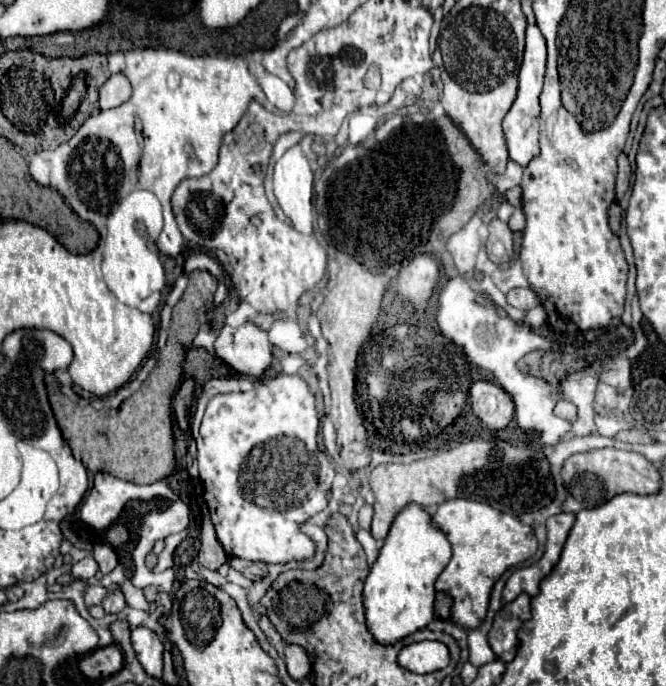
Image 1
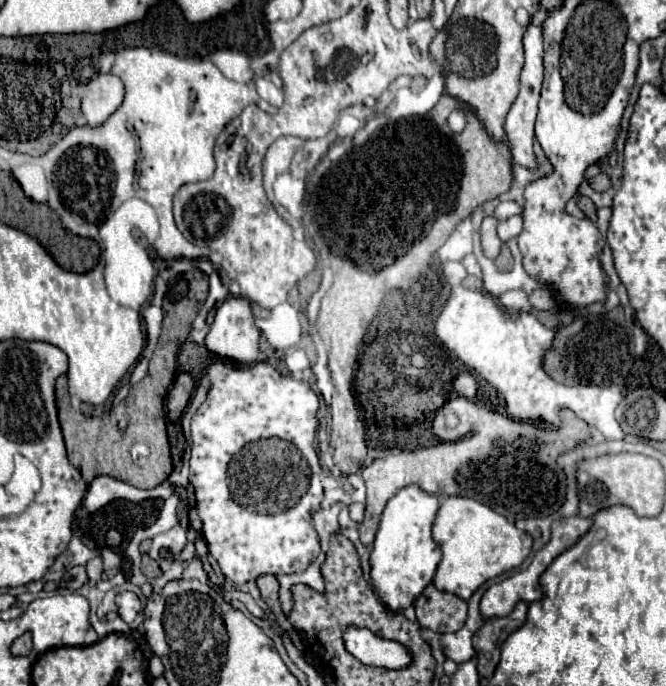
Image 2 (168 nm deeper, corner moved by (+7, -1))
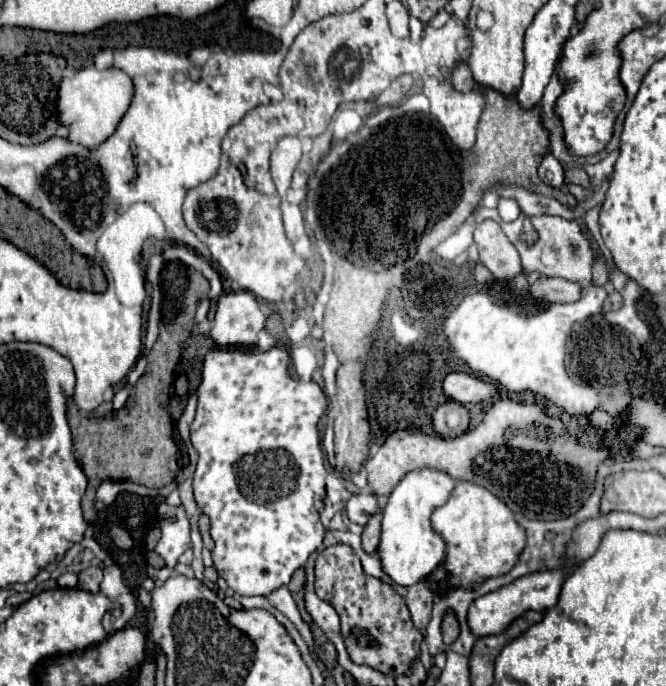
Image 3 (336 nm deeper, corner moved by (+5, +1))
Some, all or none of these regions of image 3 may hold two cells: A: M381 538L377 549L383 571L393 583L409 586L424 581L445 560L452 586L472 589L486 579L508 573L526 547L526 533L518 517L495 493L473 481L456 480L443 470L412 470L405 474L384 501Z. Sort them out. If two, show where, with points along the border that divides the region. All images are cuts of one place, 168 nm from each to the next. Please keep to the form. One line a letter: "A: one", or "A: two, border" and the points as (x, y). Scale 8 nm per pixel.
A: two, border (457, 480), (448, 498), (430, 515), (432, 528), (445, 543), (445, 559)

